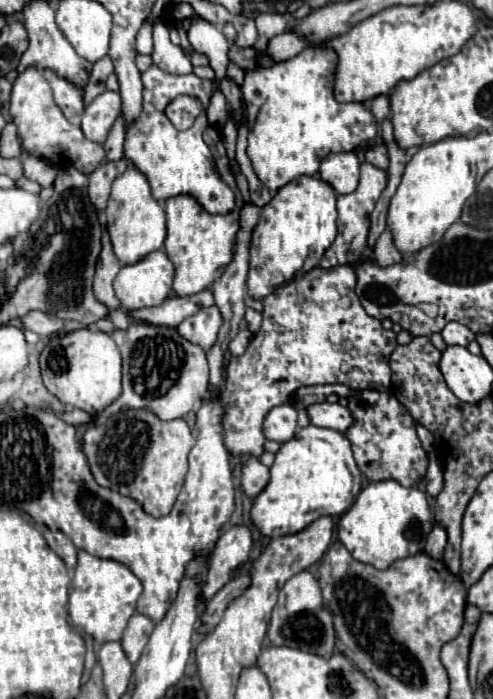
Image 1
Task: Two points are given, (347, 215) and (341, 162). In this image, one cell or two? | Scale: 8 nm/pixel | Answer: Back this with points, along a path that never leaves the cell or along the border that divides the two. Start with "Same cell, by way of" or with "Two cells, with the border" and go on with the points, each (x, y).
Two cells, with the border (337, 195), (353, 193), (358, 188), (360, 178), (359, 168), (361, 163)

